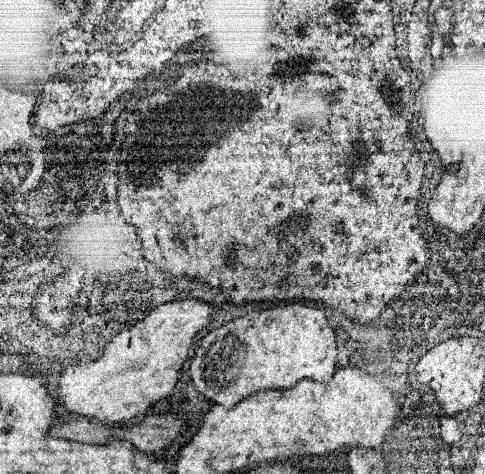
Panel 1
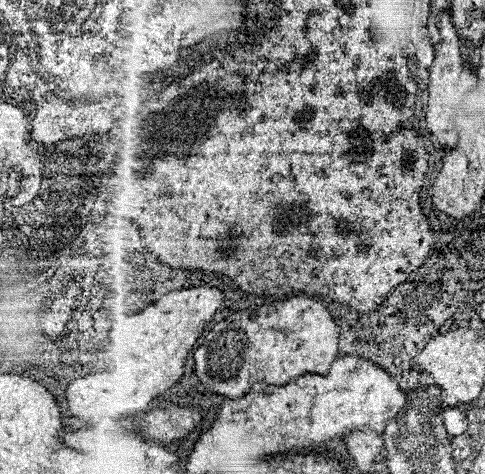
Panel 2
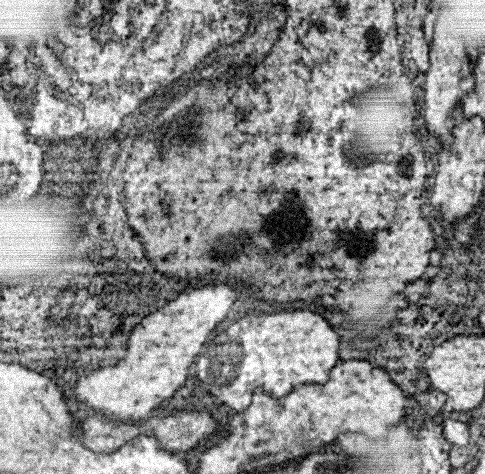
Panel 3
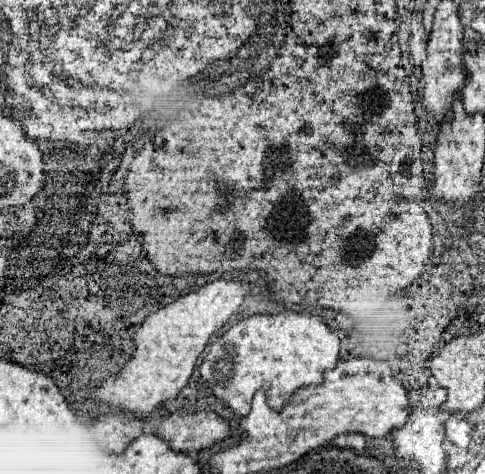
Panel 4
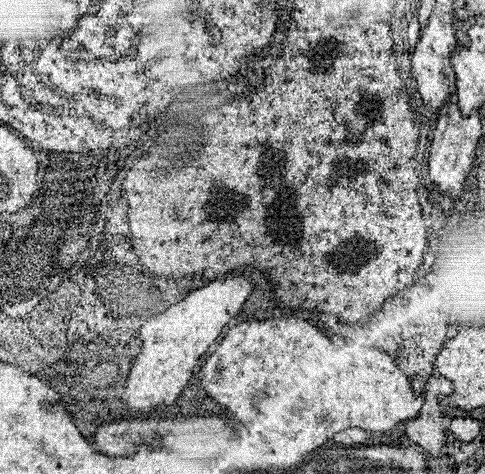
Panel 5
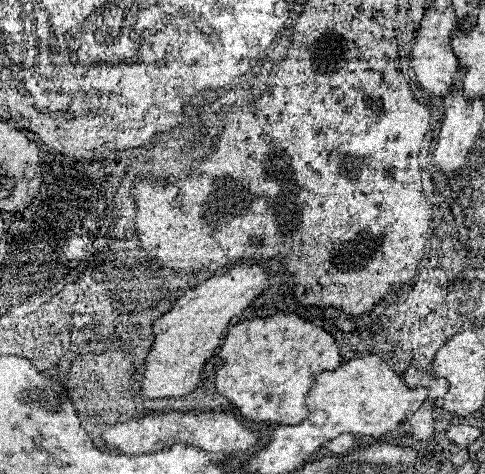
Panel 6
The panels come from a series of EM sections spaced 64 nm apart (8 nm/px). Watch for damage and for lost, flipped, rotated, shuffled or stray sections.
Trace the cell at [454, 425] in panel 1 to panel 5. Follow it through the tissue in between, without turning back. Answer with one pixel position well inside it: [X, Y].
[465, 428]

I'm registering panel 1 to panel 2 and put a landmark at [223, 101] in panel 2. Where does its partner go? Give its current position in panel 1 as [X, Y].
[222, 109]

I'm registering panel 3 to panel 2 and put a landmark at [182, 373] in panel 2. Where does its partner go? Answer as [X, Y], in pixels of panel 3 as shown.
[181, 381]

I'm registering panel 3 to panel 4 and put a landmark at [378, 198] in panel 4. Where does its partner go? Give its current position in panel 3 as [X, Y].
[378, 198]

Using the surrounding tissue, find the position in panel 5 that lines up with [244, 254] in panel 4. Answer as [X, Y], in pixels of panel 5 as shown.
[239, 259]

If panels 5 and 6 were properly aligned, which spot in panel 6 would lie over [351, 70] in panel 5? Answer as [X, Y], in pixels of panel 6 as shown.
[356, 65]

